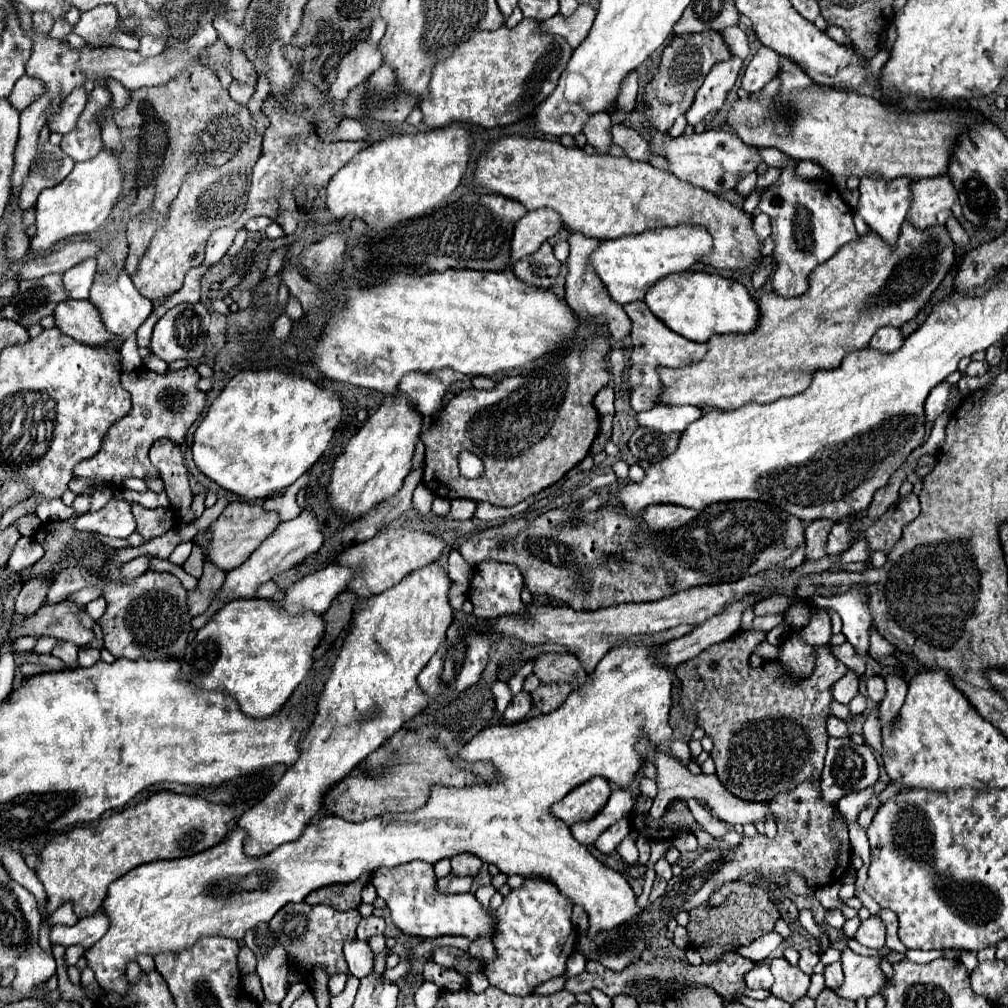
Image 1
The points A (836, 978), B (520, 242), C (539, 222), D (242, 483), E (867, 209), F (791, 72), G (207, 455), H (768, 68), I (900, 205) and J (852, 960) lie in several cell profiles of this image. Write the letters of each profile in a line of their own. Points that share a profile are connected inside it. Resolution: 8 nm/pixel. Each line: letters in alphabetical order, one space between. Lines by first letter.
A
B C
D G
E I
F
H
J

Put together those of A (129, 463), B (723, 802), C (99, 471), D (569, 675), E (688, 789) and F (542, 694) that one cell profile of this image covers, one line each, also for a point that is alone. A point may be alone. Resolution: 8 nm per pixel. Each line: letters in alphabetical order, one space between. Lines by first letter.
A C
B E
D
F

